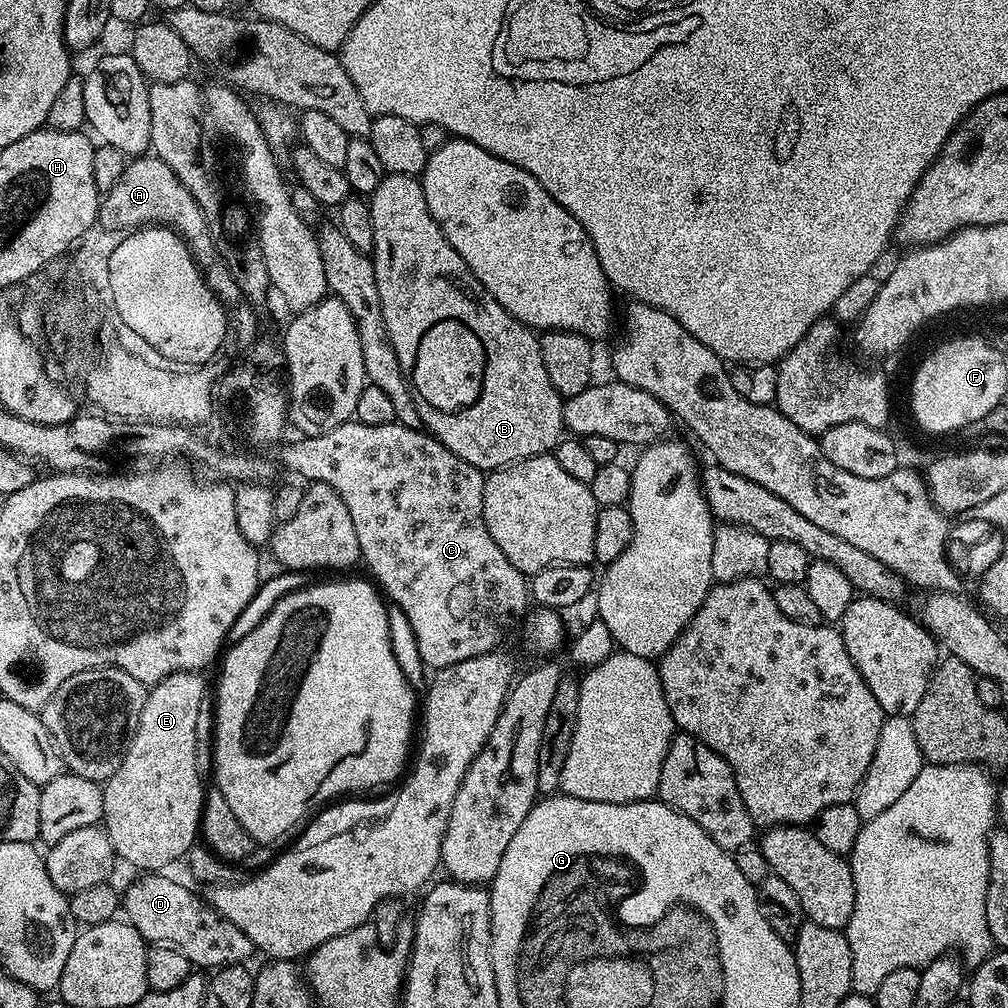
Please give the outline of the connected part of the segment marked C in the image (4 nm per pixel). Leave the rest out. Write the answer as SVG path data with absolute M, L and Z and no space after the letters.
M349 422L329 432L323 432L320 436L296 439L300 440L294 441L293 444L286 445L287 443L285 443L283 445L283 448L285 447L285 466L290 471L305 476L305 481L330 486L342 498L346 510L350 510L350 518L354 522L354 530L358 534L363 563L368 563L369 570L376 575L375 583L382 589L383 595L389 601L392 599L404 611L404 616L408 619L409 626L412 627L412 636L416 639L416 652L420 655L421 662L429 664L432 670L439 670L446 666L454 666L458 662L466 662L466 658L474 658L487 652L497 651L503 645L500 643L503 642L504 635L515 626L516 619L520 615L523 617L529 611L530 584L525 573L518 571L510 562L510 558L506 558L506 554L502 554L502 550L498 550L498 542L494 542L494 538L490 538L490 530L486 526L482 514L485 473L481 472L479 468L470 466L470 462L462 462L462 458L458 458L450 450L446 450L446 446L439 444L435 436L427 431L420 428L407 428L395 422L386 426L366 426Z

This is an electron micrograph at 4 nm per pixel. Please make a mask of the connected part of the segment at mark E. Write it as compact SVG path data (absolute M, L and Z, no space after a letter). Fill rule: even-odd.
M175 672L147 689L142 706L142 714L138 718L138 730L126 750L126 758L122 758L122 766L114 770L112 777L103 785L104 790L104 818L102 827L108 831L110 842L114 846L117 857L128 864L133 864L140 870L164 870L167 864L179 861L190 850L190 846L197 843L198 833L201 831L201 812L204 808L206 784L200 781L200 764L196 761L196 727L200 724L200 711L204 708L204 680L200 672Z

